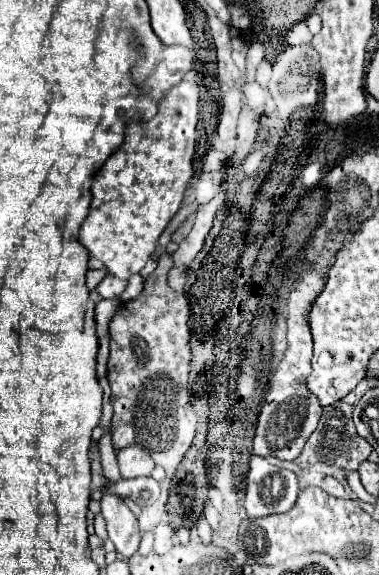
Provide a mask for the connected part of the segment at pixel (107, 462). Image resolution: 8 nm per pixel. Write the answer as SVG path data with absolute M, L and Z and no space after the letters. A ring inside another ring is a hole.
M104 435L99 441L99 450L101 454L101 464L105 477L111 482L118 482L120 480L120 471L117 463L117 452L110 441L102 441L112 435Z

